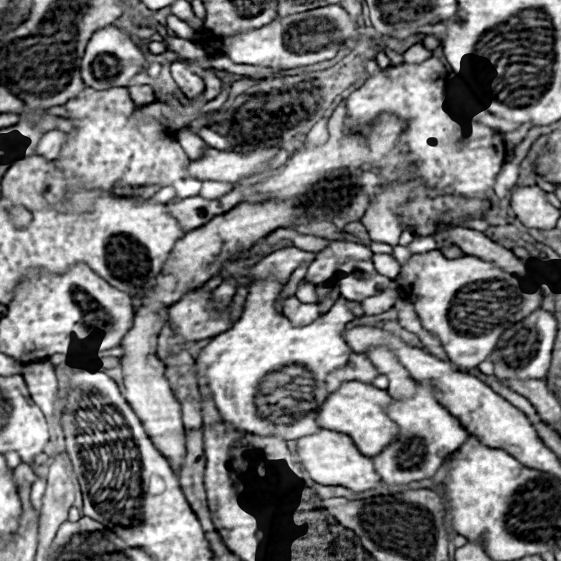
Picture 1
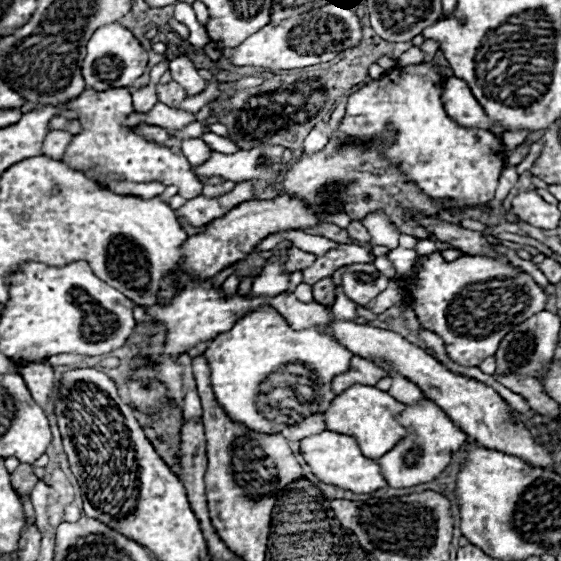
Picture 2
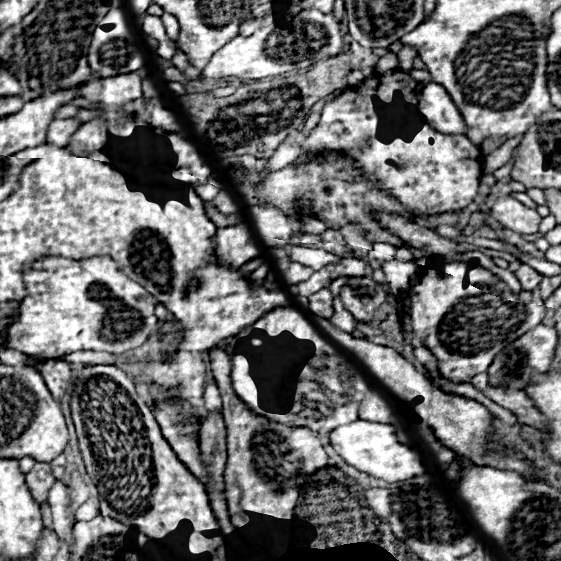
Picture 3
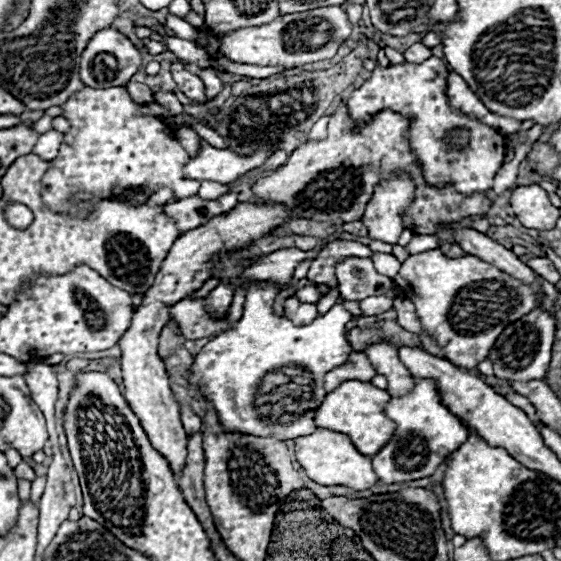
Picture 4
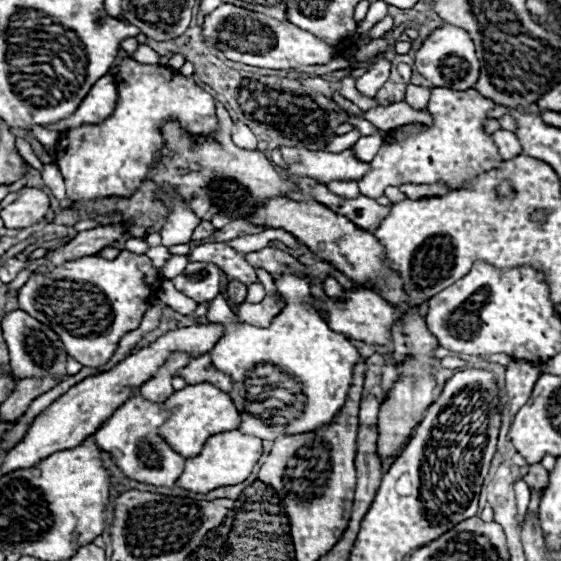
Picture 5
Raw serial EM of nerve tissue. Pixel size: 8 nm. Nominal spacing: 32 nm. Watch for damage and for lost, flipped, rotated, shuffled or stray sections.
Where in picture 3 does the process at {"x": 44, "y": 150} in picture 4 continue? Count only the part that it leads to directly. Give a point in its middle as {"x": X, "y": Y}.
{"x": 60, "y": 132}

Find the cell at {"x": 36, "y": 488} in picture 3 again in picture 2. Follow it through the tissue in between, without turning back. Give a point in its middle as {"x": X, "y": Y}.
{"x": 23, "y": 480}

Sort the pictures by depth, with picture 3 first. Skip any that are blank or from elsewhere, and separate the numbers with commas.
3, 2, 5, 1, 4

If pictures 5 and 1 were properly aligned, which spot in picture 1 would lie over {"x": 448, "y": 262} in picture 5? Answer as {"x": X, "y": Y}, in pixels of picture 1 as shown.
{"x": 112, "y": 262}

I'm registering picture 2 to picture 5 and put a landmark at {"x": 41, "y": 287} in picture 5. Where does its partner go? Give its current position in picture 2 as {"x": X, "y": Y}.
{"x": 519, "y": 287}

